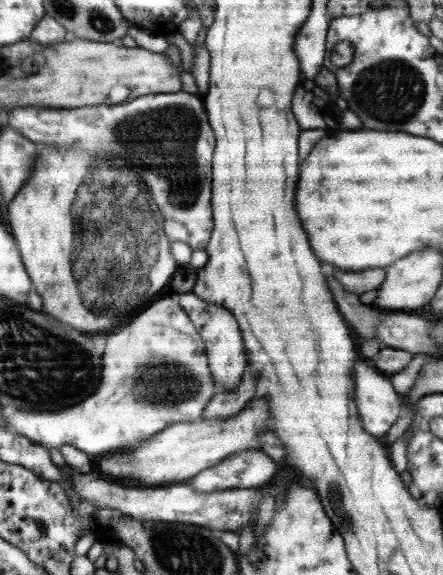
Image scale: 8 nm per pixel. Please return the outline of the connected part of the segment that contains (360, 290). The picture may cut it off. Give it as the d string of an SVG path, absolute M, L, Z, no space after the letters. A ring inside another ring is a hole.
M363 269L362 271L332 270L332 274L342 283L344 290L354 294L364 294L380 288L387 278L386 269Z

